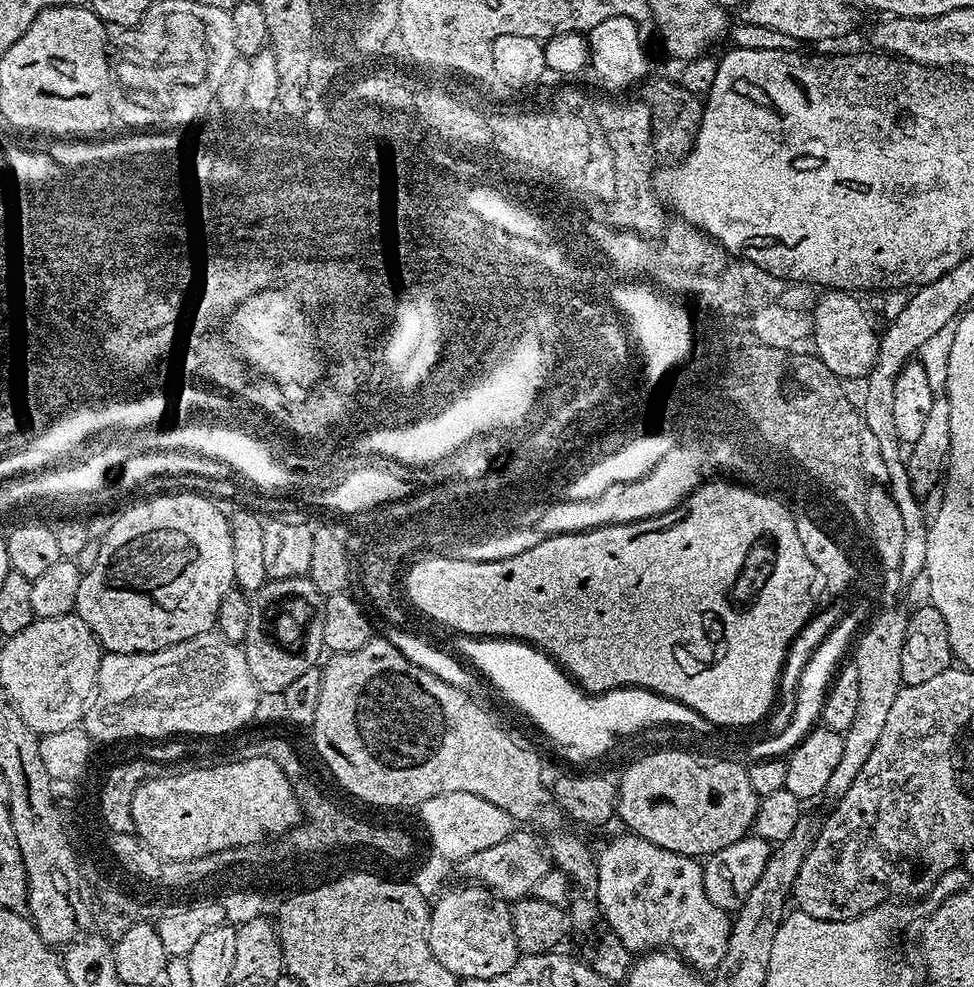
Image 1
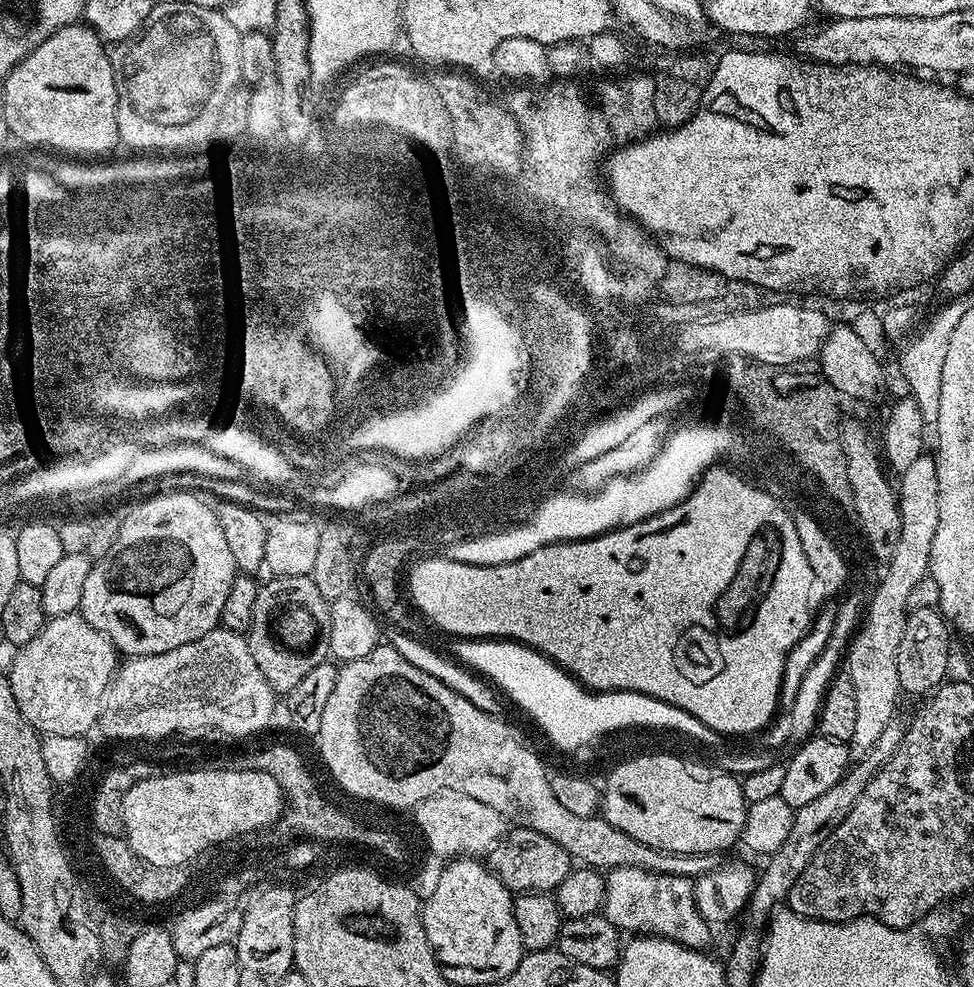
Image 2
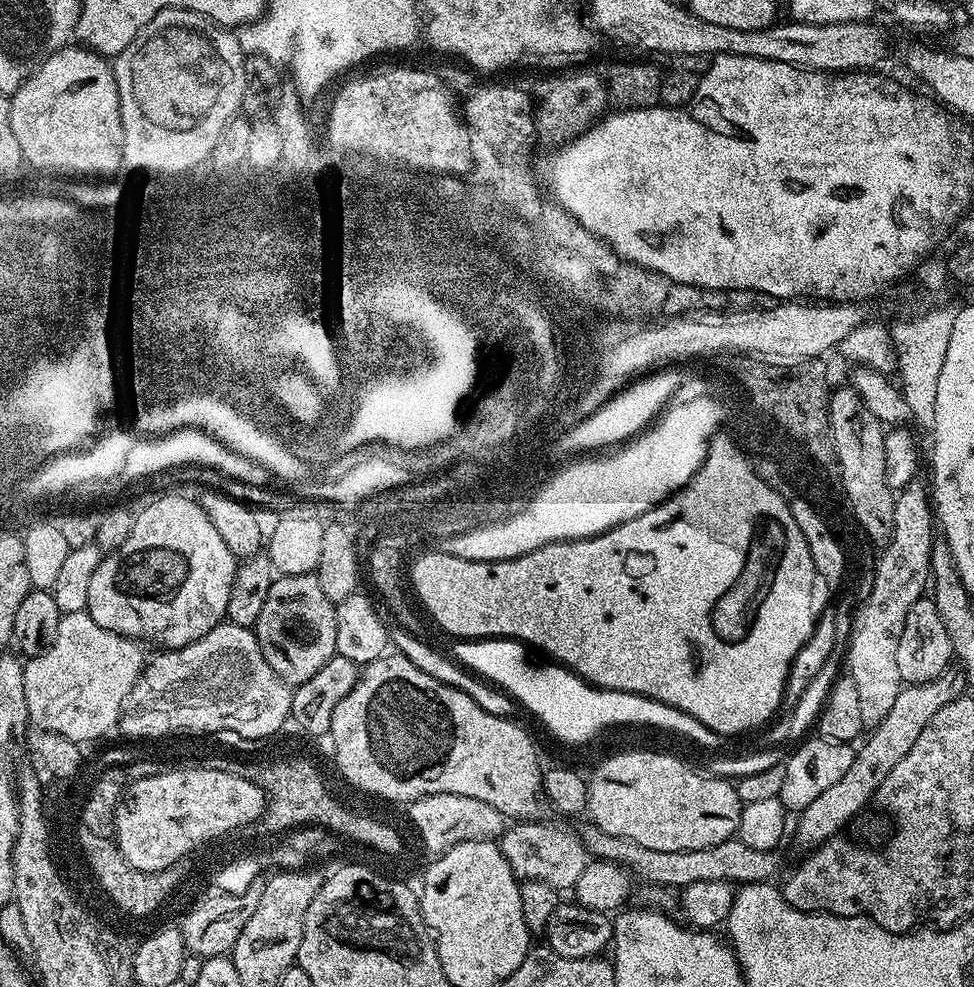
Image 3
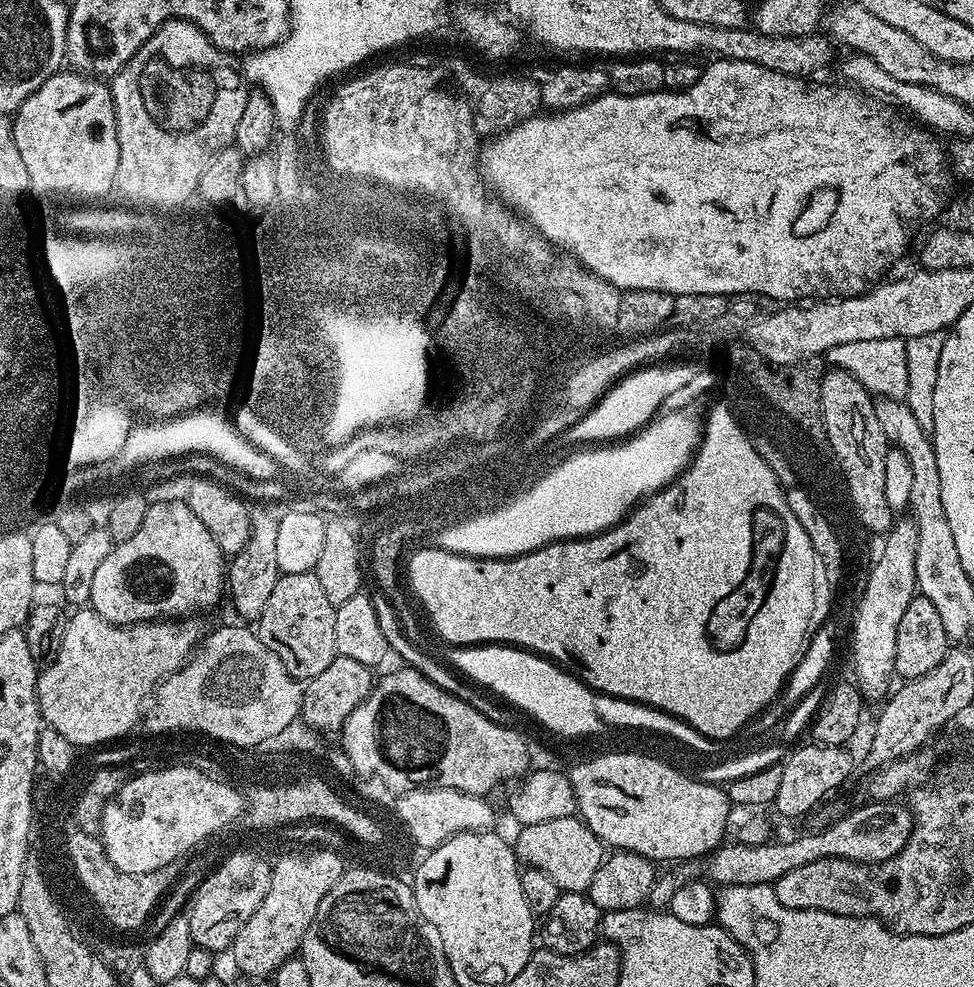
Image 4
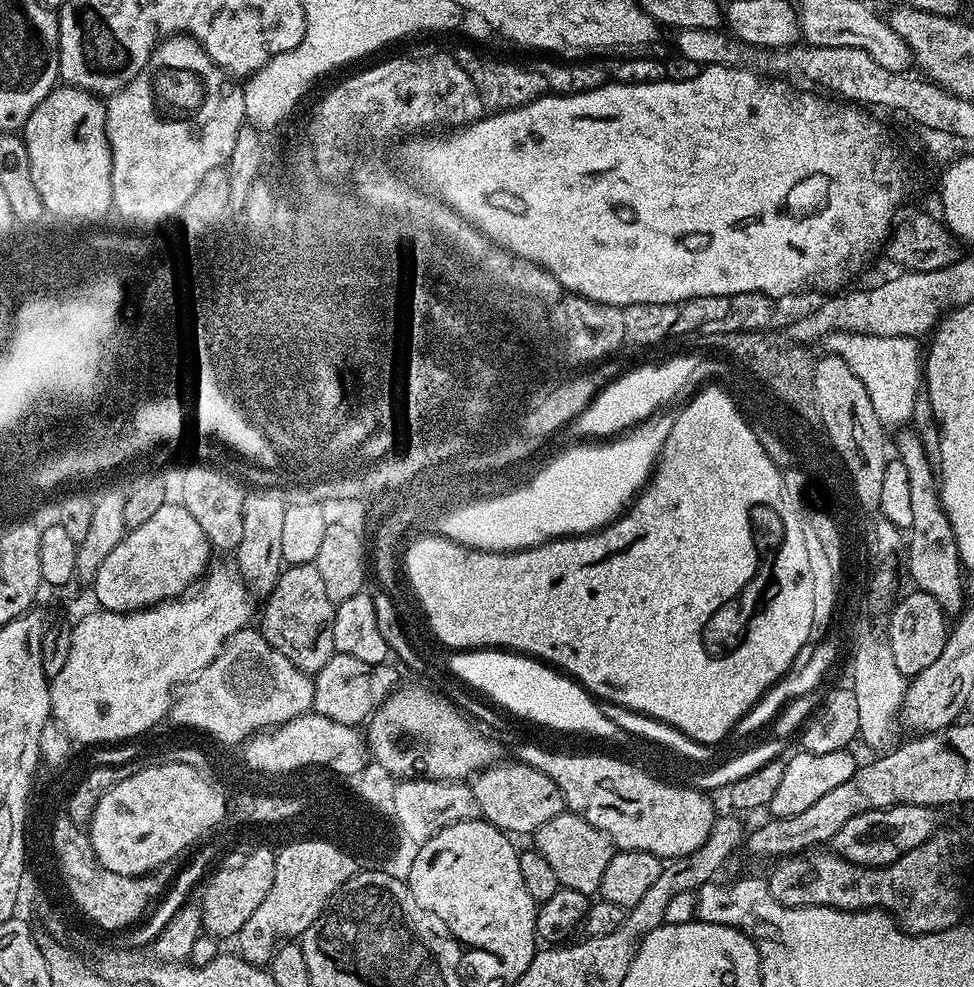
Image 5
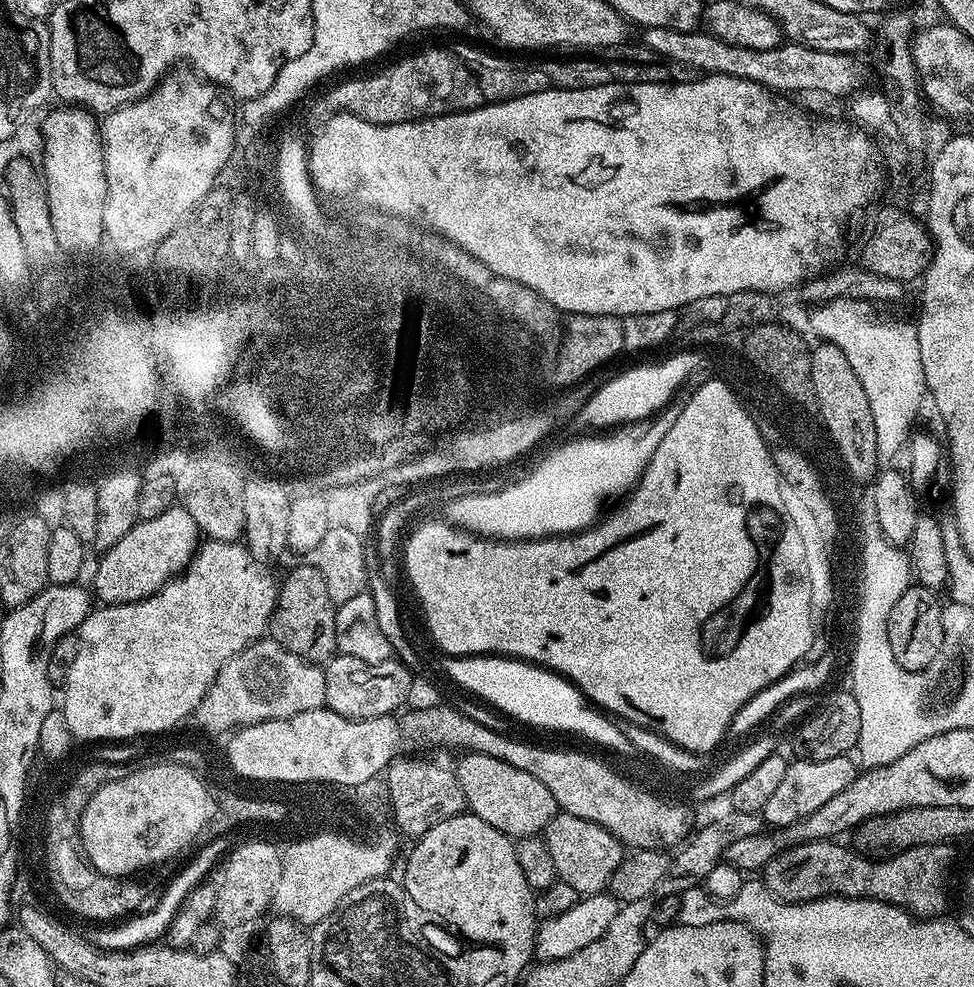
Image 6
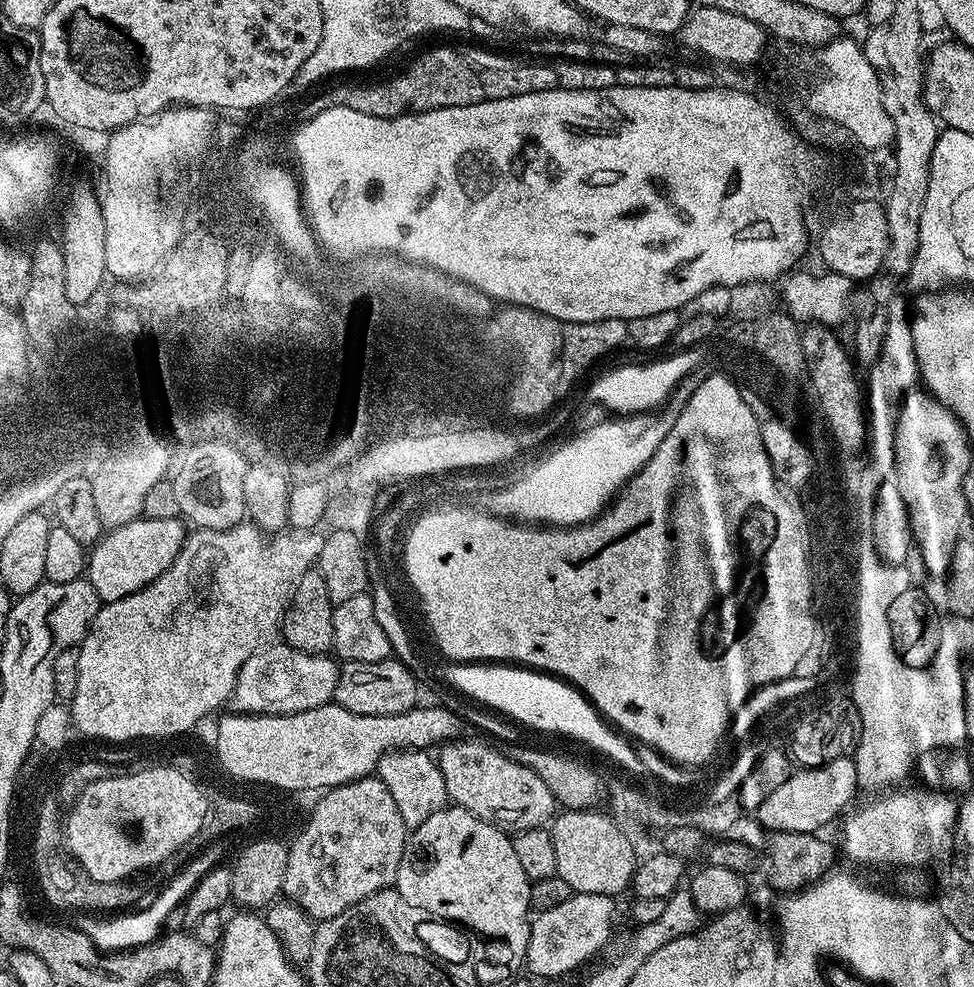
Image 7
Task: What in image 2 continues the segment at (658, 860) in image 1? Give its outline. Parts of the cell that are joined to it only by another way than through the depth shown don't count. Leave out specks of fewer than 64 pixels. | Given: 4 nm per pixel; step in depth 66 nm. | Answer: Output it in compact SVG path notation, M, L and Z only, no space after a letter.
M638 866L613 868L607 873L602 912L621 933L664 936L667 940L676 940L682 946L697 950L709 947L708 939L713 932L695 905L695 890L689 877L652 872Z

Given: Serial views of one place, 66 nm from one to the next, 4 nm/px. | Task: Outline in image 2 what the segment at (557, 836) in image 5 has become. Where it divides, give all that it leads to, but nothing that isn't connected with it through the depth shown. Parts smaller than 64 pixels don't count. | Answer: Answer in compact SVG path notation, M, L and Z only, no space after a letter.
M517 827L505 831L504 839L487 853L486 863L513 894L551 893L574 868L572 857L561 844L554 842L546 834L538 834L538 830Z

